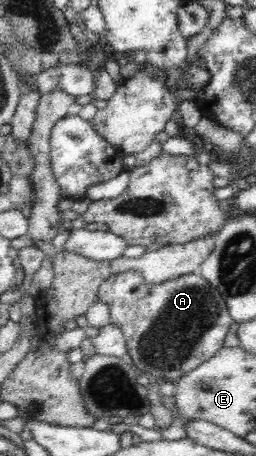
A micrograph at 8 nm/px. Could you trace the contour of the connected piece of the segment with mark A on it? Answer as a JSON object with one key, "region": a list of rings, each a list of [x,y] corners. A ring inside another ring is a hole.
{"region":[[[126,271],[126,273],[120,273],[119,275],[111,275],[109,279],[104,281],[104,284],[98,291],[98,300],[108,304],[111,323],[117,325],[123,333],[124,339],[126,339],[127,352],[133,362],[133,367],[138,373],[147,375],[150,380],[153,381],[177,381],[181,377],[184,377],[187,373],[190,373],[196,367],[202,365],[202,363],[208,362],[220,349],[224,348],[225,337],[229,332],[230,325],[232,325],[232,316],[228,311],[228,304],[226,304],[225,298],[220,294],[220,291],[213,287],[200,273],[190,273],[176,279],[164,281],[162,285],[149,285],[144,277],[136,271]]]}

